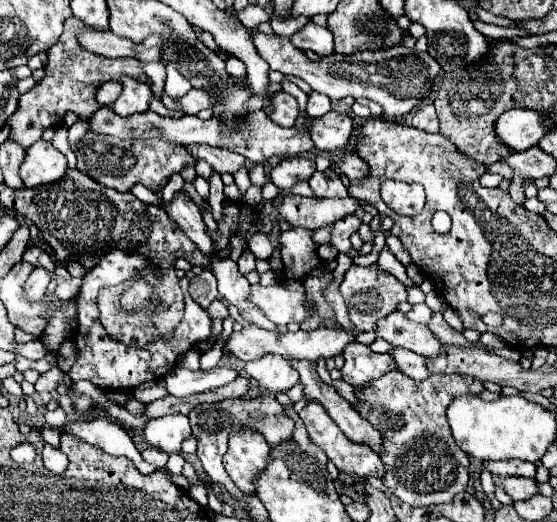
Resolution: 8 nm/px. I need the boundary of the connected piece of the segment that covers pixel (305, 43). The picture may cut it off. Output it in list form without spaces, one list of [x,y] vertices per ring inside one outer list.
[[[307,23],[299,33],[295,33],[291,37],[293,45],[299,47],[299,49],[311,49],[313,53],[317,53],[319,57],[325,57],[325,55],[333,55],[335,49],[333,49],[333,35],[327,27],[319,27],[315,23]]]

